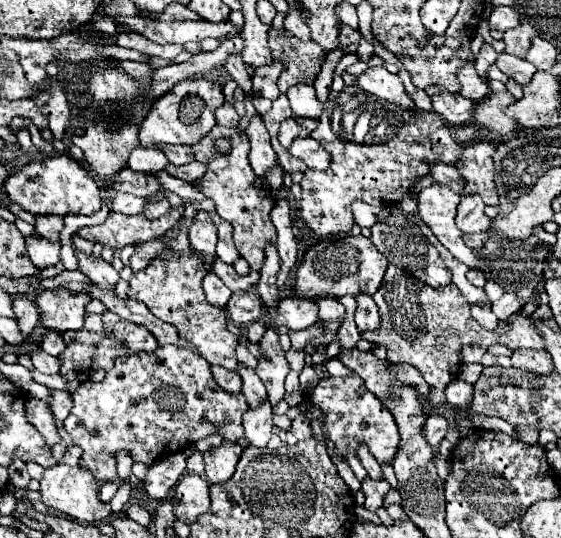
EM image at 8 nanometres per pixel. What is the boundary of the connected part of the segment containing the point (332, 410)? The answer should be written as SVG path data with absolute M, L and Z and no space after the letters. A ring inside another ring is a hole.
M350 374L344 378L328 376L322 378L316 388L308 394L308 402L312 408L318 408L322 412L322 418L310 420L310 428L314 438L318 440L332 440L336 454L346 460L346 450L352 448L354 452L358 446L368 446L372 456L378 460L380 466L390 464L390 460L396 454L398 448L398 428L394 426L394 418L390 418L390 412L380 406L378 398L370 390L366 390L362 378L358 374Z

